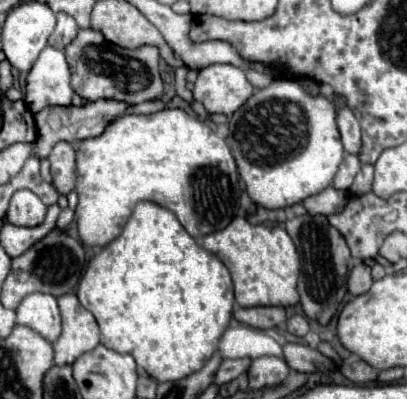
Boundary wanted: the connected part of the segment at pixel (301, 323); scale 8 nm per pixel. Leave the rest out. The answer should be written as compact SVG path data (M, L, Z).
M296 314L296 316L292 316L290 320L288 320L288 332L290 334L296 334L296 336L306 336L306 332L308 332L308 320L304 318L304 316L300 316L300 314Z

